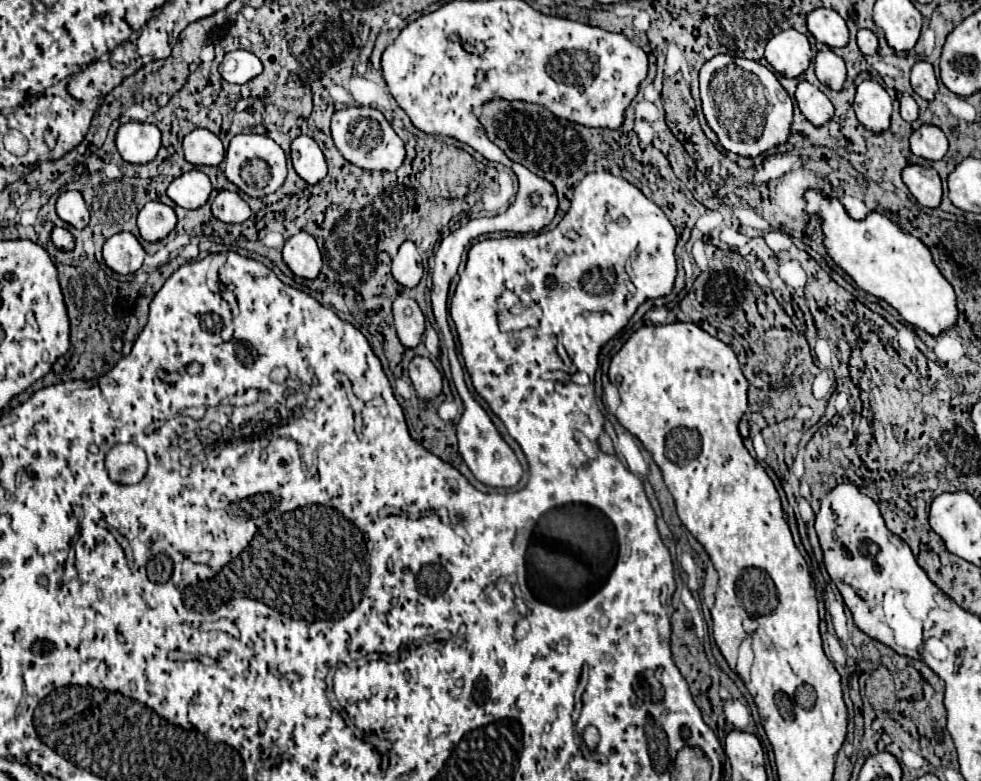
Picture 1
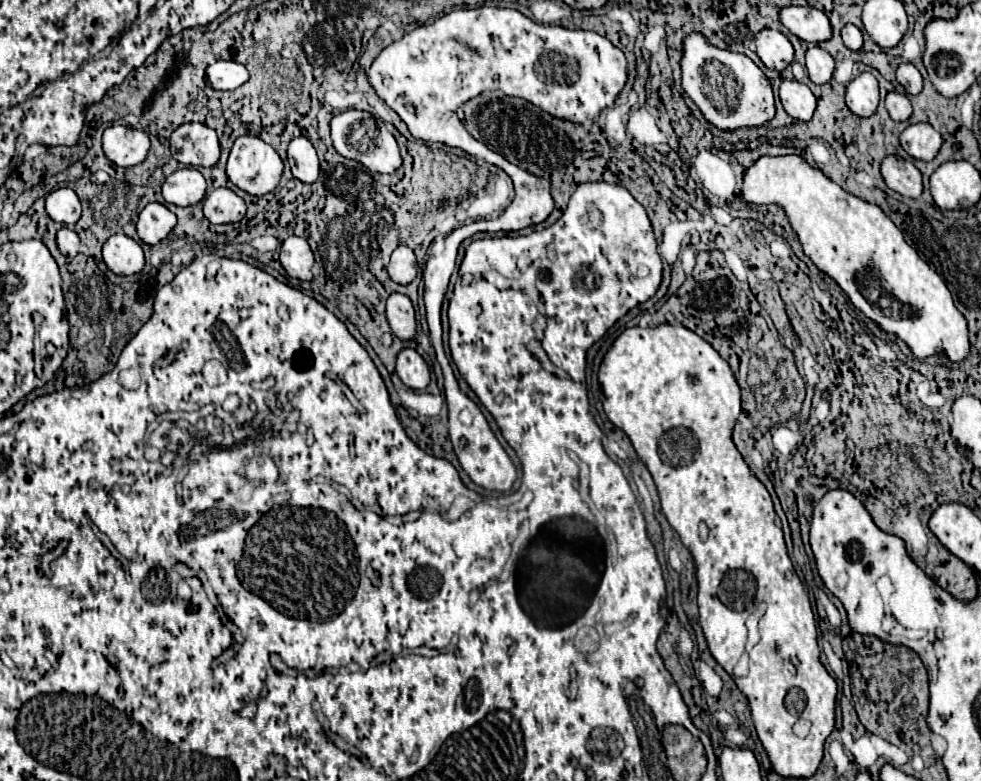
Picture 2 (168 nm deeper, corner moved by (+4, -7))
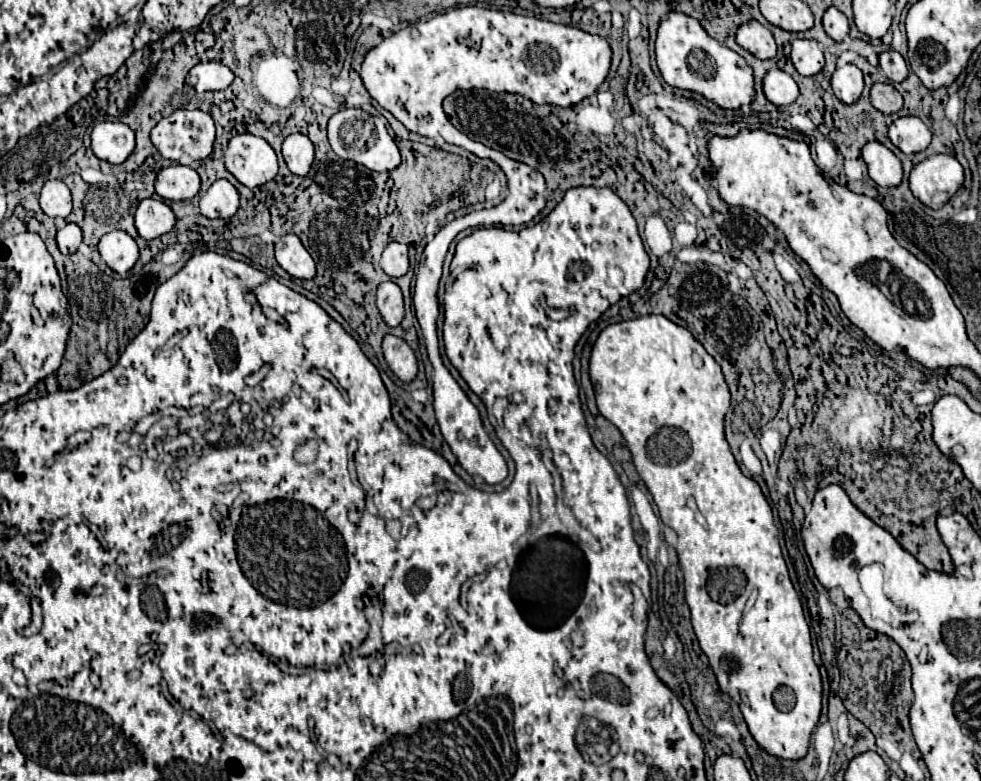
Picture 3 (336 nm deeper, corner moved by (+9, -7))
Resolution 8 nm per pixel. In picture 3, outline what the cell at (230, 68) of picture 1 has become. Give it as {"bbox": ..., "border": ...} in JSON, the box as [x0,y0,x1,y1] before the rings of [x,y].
{"bbox":[187,62,233,92],"border":[[[203,62],[189,70],[187,84],[191,84],[197,92],[207,90],[223,90],[233,82],[233,72],[219,62]]]}

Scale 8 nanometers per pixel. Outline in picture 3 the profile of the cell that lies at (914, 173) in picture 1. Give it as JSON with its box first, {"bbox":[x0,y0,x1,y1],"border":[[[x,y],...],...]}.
{"bbox":[861,142,903,186],"border":[[[865,142],[861,150],[861,158],[867,164],[869,178],[879,186],[897,186],[903,180],[901,160],[885,148],[881,142]]]}

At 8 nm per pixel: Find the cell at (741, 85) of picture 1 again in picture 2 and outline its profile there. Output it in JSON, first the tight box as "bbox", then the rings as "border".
{"bbox":[682,34,776,130],"border":[[[688,34],[684,40],[682,88],[718,130],[758,128],[776,116],[774,92],[766,74],[748,56],[718,50],[700,34]]]}

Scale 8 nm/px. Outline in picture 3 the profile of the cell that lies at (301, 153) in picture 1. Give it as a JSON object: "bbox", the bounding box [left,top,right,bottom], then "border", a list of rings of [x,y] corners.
{"bbox":[283,134,315,176],"border":[[[289,134],[283,140],[283,158],[287,162],[287,168],[297,174],[297,176],[307,176],[313,158],[315,158],[315,150],[313,150],[313,142],[305,136],[305,134]]]}

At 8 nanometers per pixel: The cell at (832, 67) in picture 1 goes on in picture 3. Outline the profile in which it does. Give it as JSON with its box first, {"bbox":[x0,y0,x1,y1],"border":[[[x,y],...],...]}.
{"bbox":[791,38,825,76],"border":[[[795,38],[791,42],[791,62],[801,76],[813,76],[821,72],[825,64],[823,52],[817,46],[817,42],[807,38]]]}

